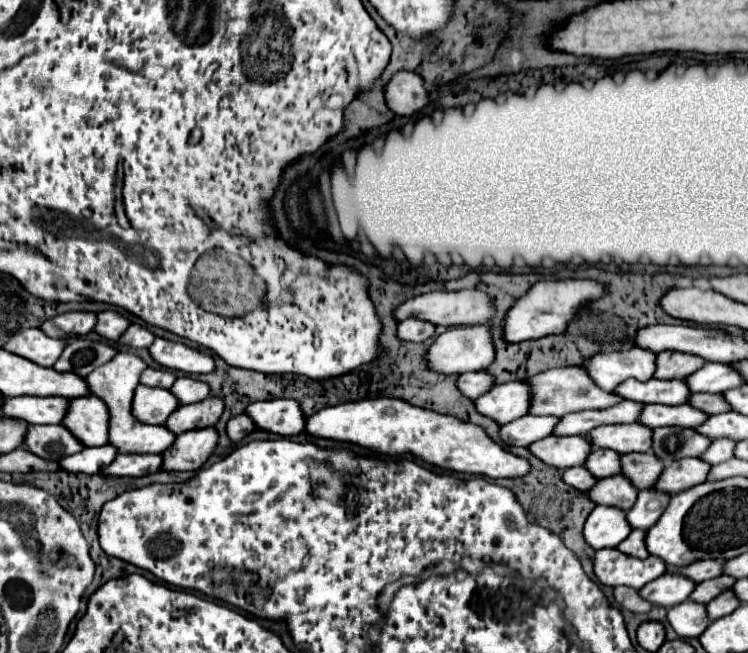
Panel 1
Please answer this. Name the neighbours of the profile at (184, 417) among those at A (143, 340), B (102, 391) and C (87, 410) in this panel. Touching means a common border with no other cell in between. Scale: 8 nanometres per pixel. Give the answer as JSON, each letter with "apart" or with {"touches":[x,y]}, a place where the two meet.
{"A":"apart","B":{"touches":[168,430]},"C":"apart"}

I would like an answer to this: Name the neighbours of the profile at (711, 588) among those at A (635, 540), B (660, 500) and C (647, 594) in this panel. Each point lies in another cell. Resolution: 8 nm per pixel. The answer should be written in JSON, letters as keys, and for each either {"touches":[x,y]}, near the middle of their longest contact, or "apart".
{"A":"apart","B":"apart","C":{"touches":[691,591]}}

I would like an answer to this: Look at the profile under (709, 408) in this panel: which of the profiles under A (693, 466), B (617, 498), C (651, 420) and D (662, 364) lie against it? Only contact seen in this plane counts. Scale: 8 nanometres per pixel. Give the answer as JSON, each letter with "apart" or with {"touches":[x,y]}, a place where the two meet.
{"A":"apart","B":"apart","C":{"touches":[697,409]},"D":"apart"}

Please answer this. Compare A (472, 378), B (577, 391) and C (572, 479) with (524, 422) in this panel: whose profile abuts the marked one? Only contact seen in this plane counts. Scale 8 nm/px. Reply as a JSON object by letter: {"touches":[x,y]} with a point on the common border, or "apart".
{"A":"apart","B":{"touches":[543,415]},"C":"apart"}

